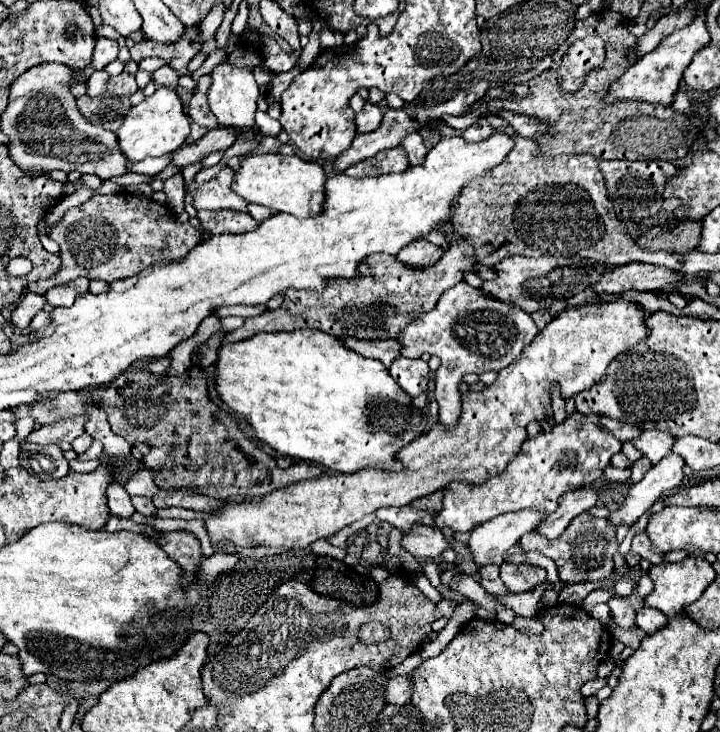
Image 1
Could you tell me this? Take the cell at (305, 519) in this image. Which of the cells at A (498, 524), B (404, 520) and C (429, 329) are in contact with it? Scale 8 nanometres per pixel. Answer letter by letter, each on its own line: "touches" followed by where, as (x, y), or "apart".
A: apart
B: touches (391, 506)
C: touches (521, 352)

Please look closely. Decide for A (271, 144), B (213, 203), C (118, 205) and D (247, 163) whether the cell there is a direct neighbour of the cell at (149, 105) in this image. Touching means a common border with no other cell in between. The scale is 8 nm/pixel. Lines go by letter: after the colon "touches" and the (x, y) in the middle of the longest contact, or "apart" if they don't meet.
A: apart
B: apart
C: apart
D: apart

